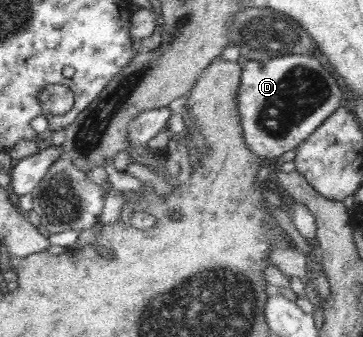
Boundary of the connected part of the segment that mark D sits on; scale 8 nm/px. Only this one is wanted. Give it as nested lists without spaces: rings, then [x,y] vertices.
[[[291,54],[267,61],[248,60],[242,68],[235,105],[243,131],[243,142],[247,143],[247,149],[251,150],[251,153],[261,157],[265,163],[273,163],[281,154],[297,148],[299,142],[303,142],[315,128],[321,126],[323,120],[342,105],[343,92],[337,85],[337,80],[323,65],[321,56]]]

